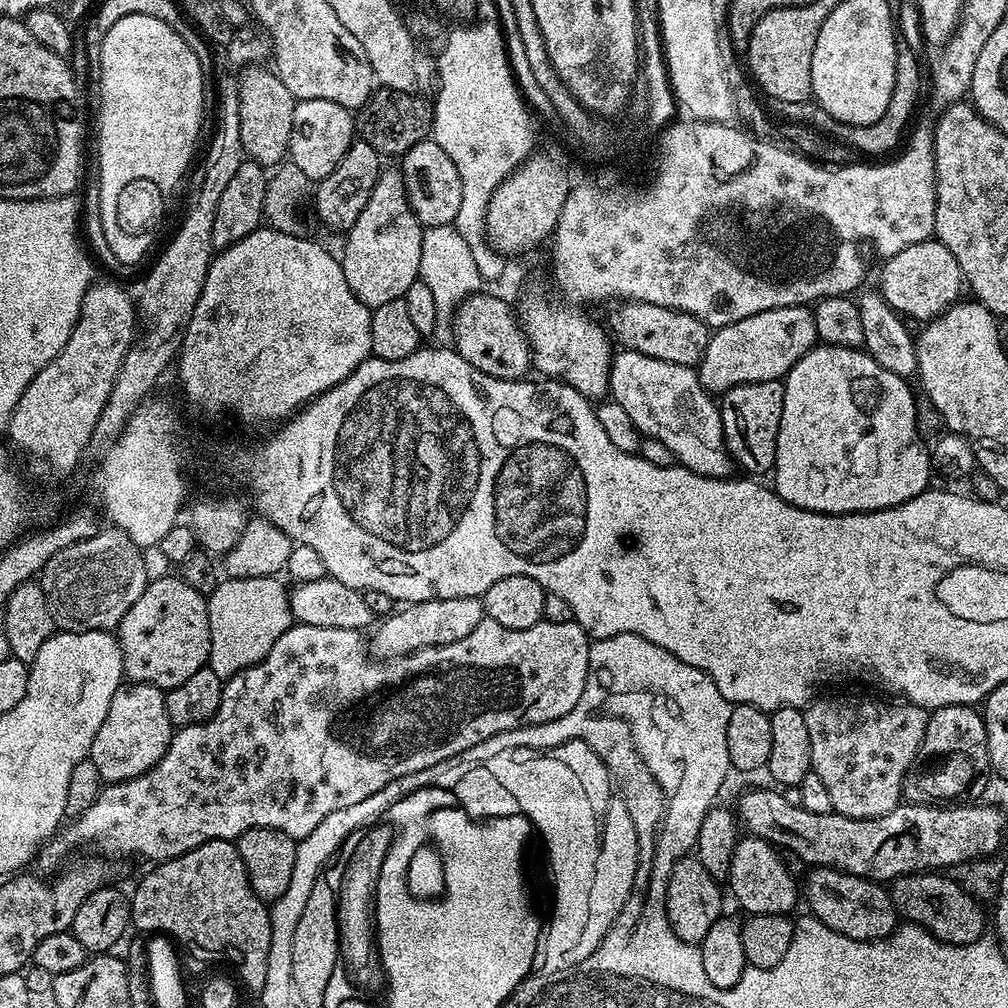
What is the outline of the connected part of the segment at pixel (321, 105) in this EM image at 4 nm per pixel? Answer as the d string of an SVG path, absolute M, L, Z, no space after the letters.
M297 100L292 106L293 126L290 128L287 159L309 182L324 180L338 162L350 150L352 141L357 135L357 121L353 113L337 102Z

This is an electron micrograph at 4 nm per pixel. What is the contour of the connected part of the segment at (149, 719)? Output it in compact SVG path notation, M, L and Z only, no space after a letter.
M125 683L114 694L110 710L106 710L106 722L98 726L98 734L92 739L90 759L97 767L101 781L117 784L133 780L164 757L172 740L174 726L168 717L165 693L149 684Z

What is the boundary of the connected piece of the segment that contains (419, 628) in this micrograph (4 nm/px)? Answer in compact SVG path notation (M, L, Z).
M481 597L442 598L441 600L423 600L417 604L404 604L391 615L379 621L380 629L370 636L370 648L377 657L407 656L420 648L433 648L450 642L458 642L485 620L484 602Z

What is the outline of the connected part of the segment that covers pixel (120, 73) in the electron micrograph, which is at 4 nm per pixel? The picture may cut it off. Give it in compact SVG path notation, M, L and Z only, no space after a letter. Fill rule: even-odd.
M130 14L114 26L99 41L100 47L100 133L96 136L96 164L100 167L100 232L105 238L112 235L112 207L116 205L116 192L124 188L124 180L131 176L137 176L138 179L149 179L157 181L159 185L165 187L175 187L179 189L182 182L180 179L184 176L184 171L192 164L192 155L196 152L196 143L200 140L200 124L205 123L204 119L204 99L202 90L204 89L204 75L202 66L198 58L194 58L194 50L182 42L182 38L166 23L165 20L150 18L146 14Z

